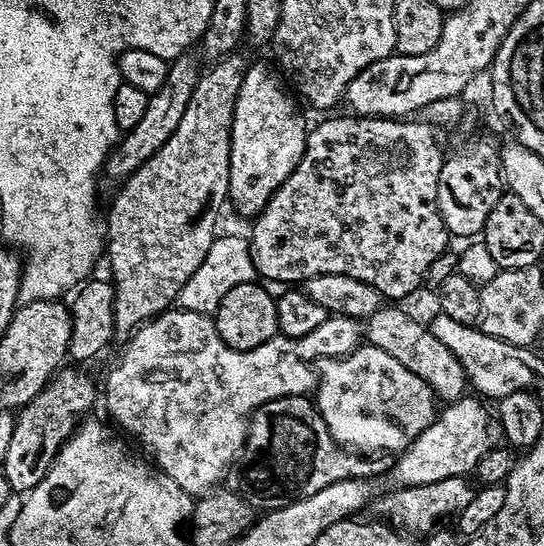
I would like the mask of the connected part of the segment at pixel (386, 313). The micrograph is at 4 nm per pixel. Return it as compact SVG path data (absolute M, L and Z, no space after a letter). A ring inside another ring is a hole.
M384 304L366 315L361 326L366 341L381 348L381 352L389 352L389 356L393 356L393 360L398 360L400 364L405 364L409 372L421 376L421 380L429 384L440 403L450 404L464 397L468 393L469 383L463 365L453 356L453 352L449 352L449 348L445 348L445 344L441 344L441 340L437 340L437 336L433 336L430 328L424 323L422 326L413 315L406 314L399 306L402 305Z

